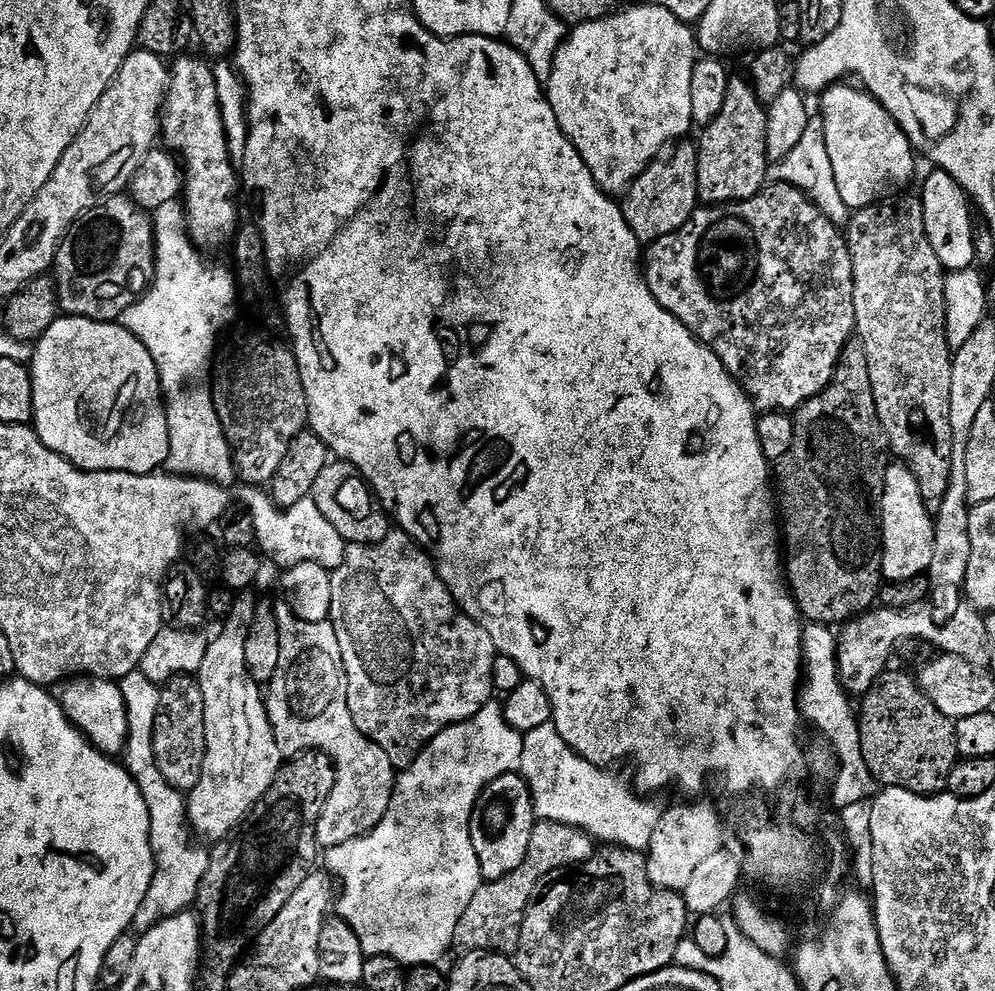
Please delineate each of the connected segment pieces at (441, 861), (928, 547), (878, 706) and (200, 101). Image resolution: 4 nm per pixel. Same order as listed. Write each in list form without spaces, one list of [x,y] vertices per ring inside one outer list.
[[[485,710],[476,716],[471,716],[469,720],[462,721],[460,724],[452,724],[445,732],[439,732],[421,750],[419,756],[417,756],[415,762],[409,768],[403,769],[399,773],[396,786],[392,789],[390,806],[386,810],[382,822],[378,822],[375,830],[368,833],[367,836],[359,836],[350,842],[342,842],[342,846],[334,846],[323,853],[322,864],[323,860],[325,864],[323,867],[329,873],[336,872],[341,886],[344,887],[344,897],[341,900],[339,897],[338,900],[338,912],[340,908],[339,915],[352,928],[354,934],[358,936],[358,940],[361,943],[366,957],[388,956],[400,966],[406,966],[406,964],[410,964],[409,966],[436,966],[440,964],[438,962],[443,958],[444,951],[448,947],[450,949],[453,947],[458,922],[462,918],[462,914],[466,914],[466,908],[470,906],[474,894],[478,894],[478,890],[482,886],[478,854],[474,854],[474,842],[470,834],[472,811],[475,810],[478,798],[484,793],[484,788],[487,784],[511,772],[519,773],[523,745],[523,735],[507,724],[504,713],[500,710],[496,710],[496,712]]]
[[[891,463],[878,505],[881,525],[881,575],[885,581],[904,582],[927,571],[934,554],[935,524],[929,507],[918,490],[917,479],[907,465]]]
[[[885,670],[878,679],[874,682],[874,686],[869,692],[865,692],[862,697],[862,703],[859,705],[858,717],[861,728],[861,742],[862,752],[865,754],[866,764],[869,766],[869,770],[872,771],[874,779],[881,785],[890,788],[905,788],[911,792],[917,792],[920,796],[934,796],[943,793],[948,786],[948,779],[950,778],[950,770],[954,770],[956,761],[961,759],[960,751],[958,750],[958,738],[956,737],[956,726],[954,720],[947,717],[946,714],[942,714],[942,711],[938,710],[938,706],[931,700],[930,697],[924,693],[919,683],[915,679],[912,680],[904,672],[892,672],[893,670]]]
[[[183,56],[170,64],[168,91],[160,116],[160,136],[163,147],[178,157],[184,170],[182,201],[187,236],[205,253],[216,252],[237,233],[238,168],[232,165],[234,157],[228,149],[213,69],[207,68],[203,59]]]

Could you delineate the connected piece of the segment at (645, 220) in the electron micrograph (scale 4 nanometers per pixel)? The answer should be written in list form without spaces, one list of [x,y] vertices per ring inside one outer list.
[[[685,138],[661,150],[651,166],[623,193],[624,217],[641,245],[647,246],[666,234],[674,234],[698,207],[698,148],[690,141]]]

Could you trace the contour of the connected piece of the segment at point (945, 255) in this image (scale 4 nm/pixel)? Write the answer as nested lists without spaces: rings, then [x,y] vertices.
[[[932,170],[922,191],[924,206],[924,229],[928,235],[930,246],[934,246],[934,254],[938,254],[938,262],[949,273],[971,269],[977,263],[974,243],[971,237],[973,214],[968,213],[970,200],[960,183],[949,172]]]

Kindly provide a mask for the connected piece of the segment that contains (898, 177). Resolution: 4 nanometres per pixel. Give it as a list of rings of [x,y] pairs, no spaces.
[[[837,82],[823,93],[822,117],[826,152],[838,191],[849,209],[859,210],[907,189],[904,187],[912,180],[917,157],[908,135],[896,125],[890,113],[867,91],[847,88],[846,84]]]

